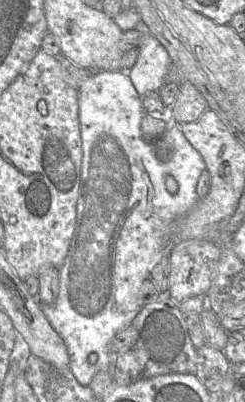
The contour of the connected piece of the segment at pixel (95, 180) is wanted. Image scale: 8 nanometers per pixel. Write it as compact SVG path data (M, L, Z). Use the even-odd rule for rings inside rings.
M101 71L90 72L90 77L79 87L79 123L80 135L82 141L82 163L81 163L81 178L76 207L76 224L68 253L62 266L58 269L59 272L59 293L55 302L51 305L40 304L41 310L52 328L63 339L69 354L69 368L79 384L89 386L93 377L102 370L109 369L114 361L114 356L110 350L110 342L114 335L131 324L135 316L141 310L141 286L145 279L150 278L150 273L154 265L160 260L163 255L168 255L171 247L177 243L171 239L171 228L181 217L186 215L198 202L199 198L196 193L197 182L206 169L206 164L200 153L188 142L185 138L180 126L168 120L168 128L162 137L165 145L171 148L171 158L166 162L161 162L157 159L154 153L153 143L144 140L141 132L141 120L145 112L142 106L142 96L138 94L133 83L131 82L128 72L119 71ZM171 175L178 184L178 190L175 194L170 194L165 189L164 178ZM90 353L95 353L98 356L97 362L92 365L88 362Z

